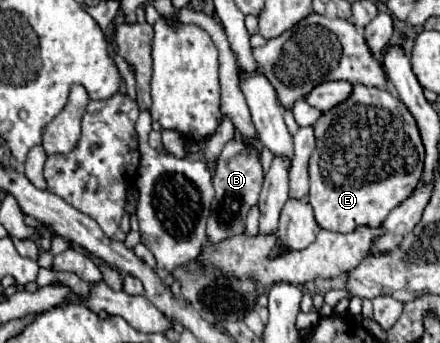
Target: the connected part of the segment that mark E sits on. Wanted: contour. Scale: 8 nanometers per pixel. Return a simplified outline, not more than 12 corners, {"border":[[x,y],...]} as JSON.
{"border":[[354,85],[314,123],[320,229],[378,227],[420,183],[398,95]]}

